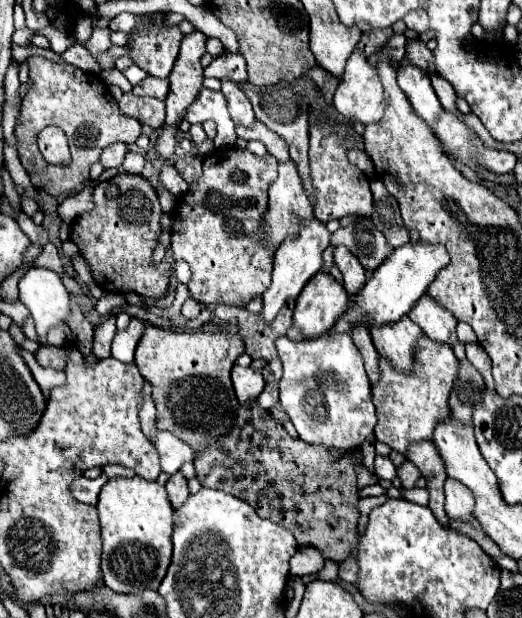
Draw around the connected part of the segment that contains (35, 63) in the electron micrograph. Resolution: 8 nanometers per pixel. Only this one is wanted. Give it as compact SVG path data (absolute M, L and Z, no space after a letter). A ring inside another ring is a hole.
M30 56L28 66L30 80L34 84L22 100L22 116L16 124L18 154L22 166L32 178L34 188L44 190L52 196L60 196L64 192L76 190L80 184L86 184L90 180L90 166L98 162L100 152L106 146L114 142L136 142L136 138L142 134L142 126L138 120L128 118L120 112L118 102L110 96L108 88L96 74L84 72L68 62L54 62L42 56ZM46 126L58 126L64 130L72 154L72 160L68 164L48 164L40 154L36 136Z

